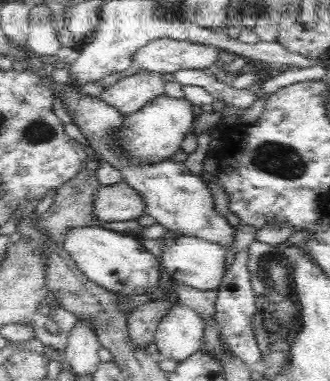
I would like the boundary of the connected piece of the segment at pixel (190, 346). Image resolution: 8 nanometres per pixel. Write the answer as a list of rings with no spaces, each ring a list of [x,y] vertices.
[[[177,303],[158,323],[153,337],[157,352],[177,363],[202,349],[204,319],[194,309]]]

